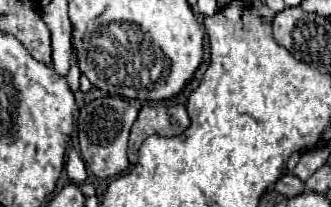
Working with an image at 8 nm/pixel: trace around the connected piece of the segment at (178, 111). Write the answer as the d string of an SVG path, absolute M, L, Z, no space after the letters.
M184 104L176 106L142 106L138 112L138 118L130 130L128 140L128 160L134 164L138 160L138 146L152 134L158 136L178 136L186 126L190 124L190 118L186 114Z

